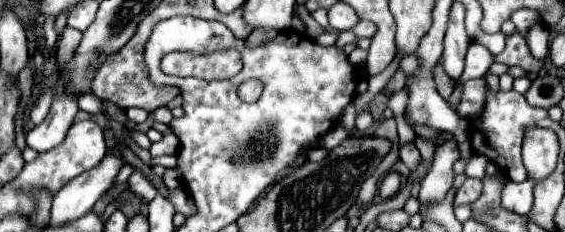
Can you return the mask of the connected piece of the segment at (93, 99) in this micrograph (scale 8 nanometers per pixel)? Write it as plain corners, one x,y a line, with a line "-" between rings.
92,93
81,95
78,100
78,105
80,110
90,114
97,114
101,112
101,100

